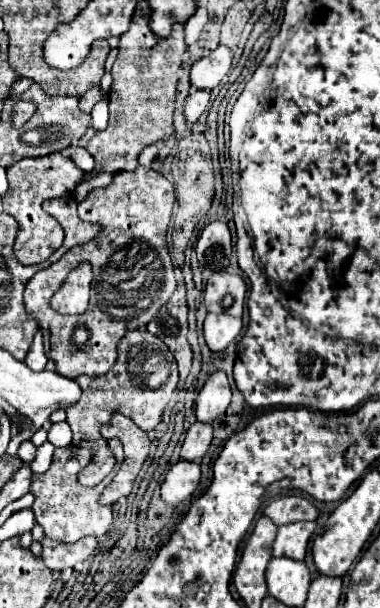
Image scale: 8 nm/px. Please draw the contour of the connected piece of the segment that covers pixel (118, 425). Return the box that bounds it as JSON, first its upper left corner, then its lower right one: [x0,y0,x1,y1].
[99,414,151,506]

